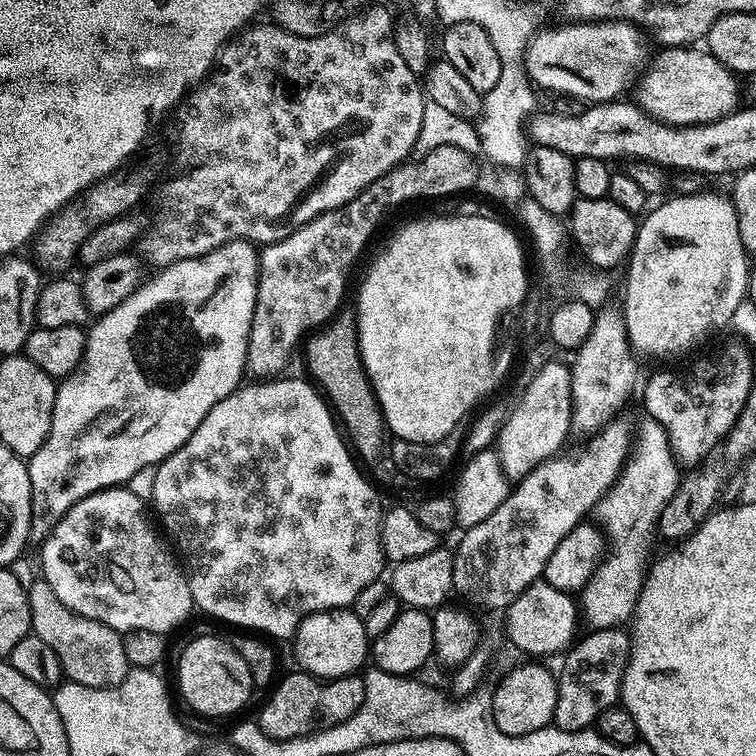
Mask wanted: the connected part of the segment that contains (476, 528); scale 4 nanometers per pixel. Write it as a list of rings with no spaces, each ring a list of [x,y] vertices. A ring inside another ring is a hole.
[[[614,422],[604,430],[596,442],[592,453],[582,457],[581,460],[553,458],[545,464],[539,464],[509,491],[502,506],[498,506],[498,510],[494,510],[490,518],[482,518],[482,522],[463,529],[464,537],[461,538],[460,545],[454,548],[452,558],[454,562],[452,587],[457,597],[465,596],[470,603],[477,604],[480,608],[506,610],[510,602],[514,602],[514,598],[518,598],[518,594],[526,590],[526,586],[543,577],[546,561],[550,558],[550,554],[554,554],[558,542],[562,542],[562,538],[566,538],[566,534],[570,534],[574,526],[581,524],[587,517],[584,516],[587,512],[589,515],[595,509],[596,503],[620,475],[620,469],[630,451],[630,432],[627,432],[619,422]]]

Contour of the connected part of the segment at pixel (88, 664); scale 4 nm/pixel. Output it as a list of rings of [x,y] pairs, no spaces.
[[[36,578],[33,584],[29,583],[27,589],[32,619],[31,635],[42,638],[42,642],[48,643],[50,650],[58,654],[58,662],[71,683],[91,688],[109,688],[118,686],[118,682],[126,678],[130,665],[126,650],[122,650],[124,638],[121,633],[94,618],[80,616],[70,610],[70,606],[58,602],[58,594],[54,594],[54,590],[50,590],[42,578]]]

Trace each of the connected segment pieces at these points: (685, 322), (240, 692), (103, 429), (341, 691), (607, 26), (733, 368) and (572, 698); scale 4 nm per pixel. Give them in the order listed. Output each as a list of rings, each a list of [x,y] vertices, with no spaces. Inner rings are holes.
[[[708,191],[691,192],[688,196],[673,195],[673,200],[658,205],[656,209],[653,207],[643,217],[645,220],[639,221],[636,240],[626,261],[628,277],[624,280],[622,311],[628,341],[641,357],[676,356],[679,352],[690,351],[711,332],[728,328],[732,315],[748,295],[750,257],[738,234],[740,215],[725,193],[723,196],[720,192]]]
[[[196,636],[180,652],[180,665],[176,668],[176,680],[180,683],[180,696],[196,712],[204,716],[228,716],[236,712],[254,695],[250,670],[242,662],[242,654],[234,650],[227,639],[220,636]]]
[[[227,240],[222,246],[202,254],[198,258],[186,258],[174,262],[169,268],[161,268],[155,273],[153,280],[145,279],[139,288],[135,288],[114,310],[110,310],[104,316],[99,317],[87,329],[84,342],[84,357],[82,362],[72,371],[69,376],[59,381],[56,389],[56,401],[54,402],[54,414],[50,422],[50,434],[46,442],[30,457],[26,463],[30,474],[30,490],[32,491],[32,534],[31,539],[36,542],[43,541],[44,537],[51,534],[56,523],[82,498],[90,494],[102,491],[103,488],[115,488],[127,485],[128,481],[138,474],[143,468],[151,469],[161,464],[174,450],[181,448],[198,430],[202,418],[222,402],[237,388],[241,387],[246,376],[248,366],[248,335],[252,329],[254,318],[254,306],[256,305],[256,276],[260,273],[260,257],[257,245],[246,240]]]
[[[303,670],[292,671],[296,672],[290,673],[284,681],[281,679],[271,689],[272,697],[265,702],[264,709],[261,710],[260,717],[258,717],[260,728],[270,738],[275,740],[298,738],[316,732],[320,728],[329,728],[350,718],[350,714],[354,714],[354,710],[358,710],[358,706],[362,706],[363,675],[353,674],[337,680],[322,680],[309,676]]]
[[[620,20],[565,25],[550,32],[539,31],[532,37],[524,60],[533,85],[585,100],[583,103],[588,106],[615,101],[627,84],[632,67],[640,60],[641,33],[635,25]]]
[[[743,343],[740,344],[728,344],[721,352],[716,352],[713,356],[704,356],[701,360],[694,361],[689,368],[676,368],[673,372],[656,372],[645,384],[643,381],[644,408],[648,411],[645,413],[651,419],[659,422],[662,430],[666,430],[668,444],[672,447],[672,454],[681,465],[703,465],[705,463],[704,459],[715,448],[717,451],[718,445],[732,431],[746,406],[750,390],[754,387],[751,356],[753,353]]]
[[[623,627],[598,628],[575,641],[567,649],[568,657],[558,668],[558,702],[554,706],[552,724],[563,732],[583,732],[595,725],[602,710],[620,700],[620,683],[628,665],[629,633]]]

